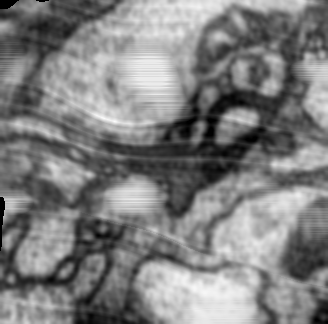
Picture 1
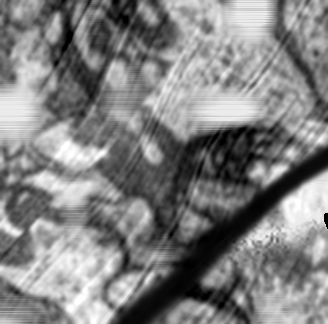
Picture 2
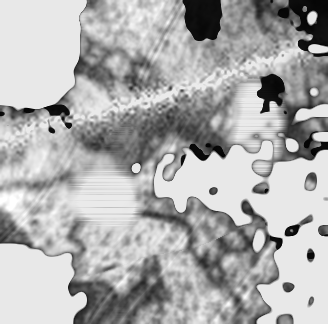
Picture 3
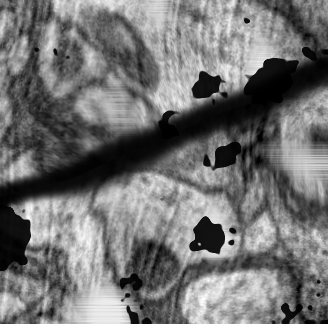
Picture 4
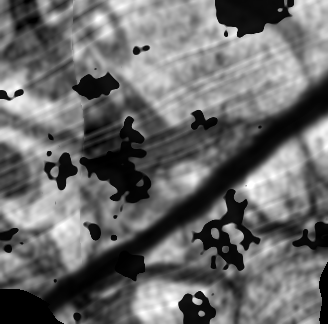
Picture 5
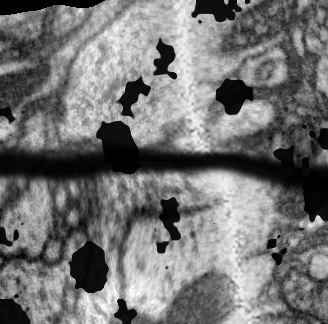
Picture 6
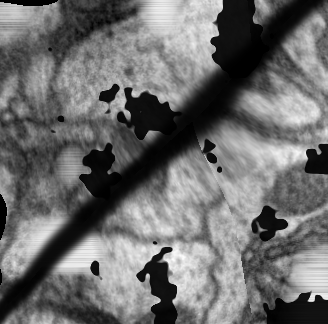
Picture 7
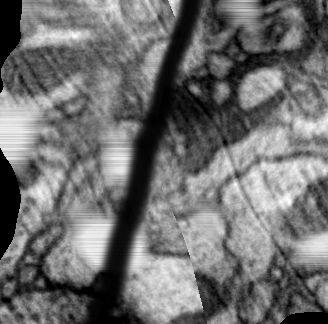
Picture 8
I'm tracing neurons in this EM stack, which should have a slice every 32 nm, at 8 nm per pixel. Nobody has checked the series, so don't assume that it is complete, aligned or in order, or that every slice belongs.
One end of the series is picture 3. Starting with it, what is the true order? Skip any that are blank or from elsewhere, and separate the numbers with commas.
3, 6, 8, 1, 7, 5, 2, 4

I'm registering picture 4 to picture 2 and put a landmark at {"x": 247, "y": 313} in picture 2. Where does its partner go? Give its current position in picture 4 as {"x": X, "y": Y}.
{"x": 288, "y": 262}

